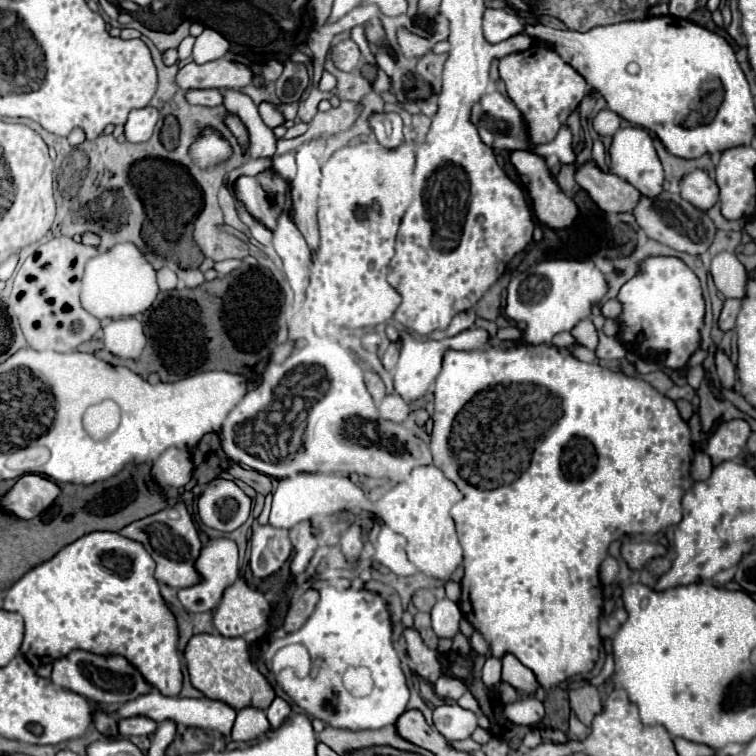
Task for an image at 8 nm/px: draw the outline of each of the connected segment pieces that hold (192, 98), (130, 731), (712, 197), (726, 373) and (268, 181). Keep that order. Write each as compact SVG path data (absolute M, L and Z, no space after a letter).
M189 89L185 91L185 99L191 105L207 105L207 107L215 107L223 103L223 97L217 89Z
M137 715L137 717L127 717L127 719L121 719L119 721L119 733L125 735L125 737L131 737L131 735L151 735L155 731L157 723L149 717L143 717L143 715Z
M697 169L697 171L683 177L681 197L685 197L697 209L709 209L717 203L719 189L707 171Z
M717 349L717 353L715 353L715 365L717 365L717 375L719 375L719 379L721 379L721 383L725 385L725 387L733 387L735 385L735 367L733 367L733 363L729 361L729 357L725 355L725 351L723 349Z
M263 171L263 173L259 173L257 177L239 177L239 179L235 181L235 195L237 195L237 199L241 199L241 201L245 203L245 207L247 207L247 211L249 211L255 219L259 219L265 227L269 227L269 229L275 227L277 215L285 209L287 197L285 197L283 193L285 193L287 189L289 189L287 183L285 183L275 171Z

